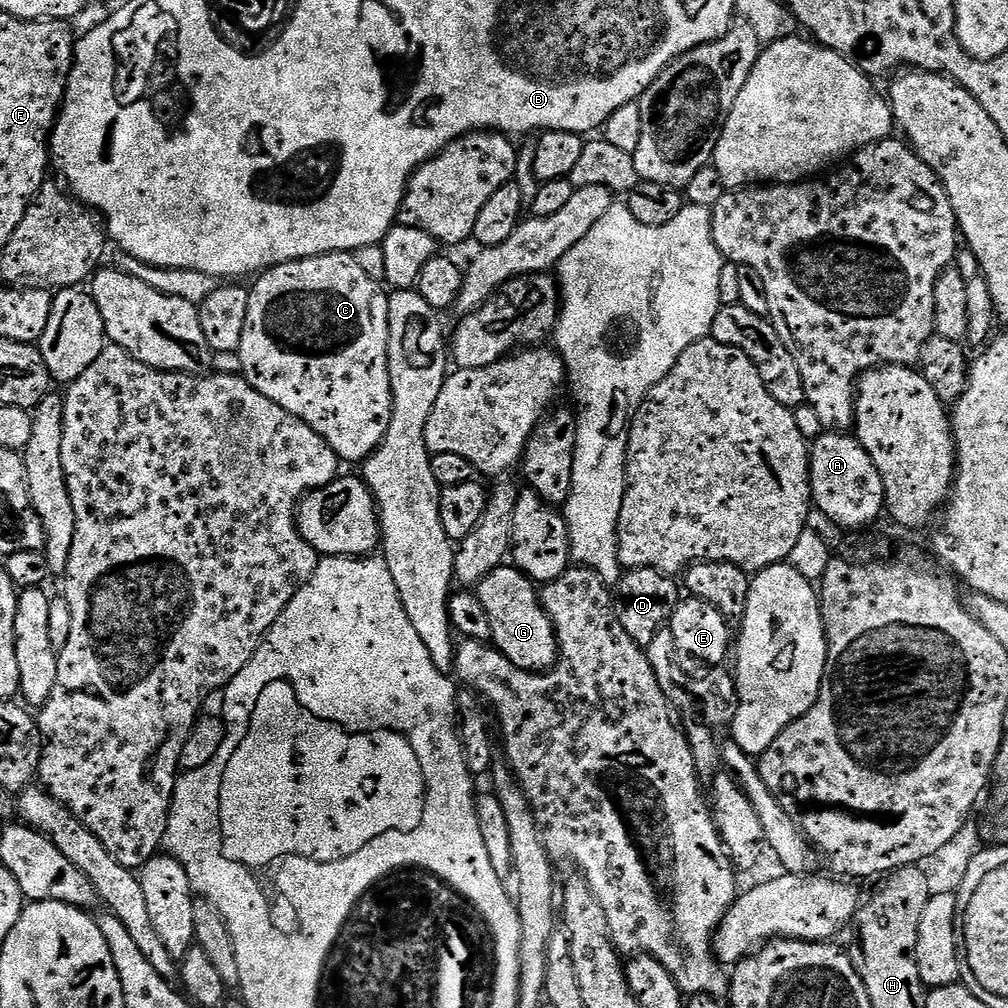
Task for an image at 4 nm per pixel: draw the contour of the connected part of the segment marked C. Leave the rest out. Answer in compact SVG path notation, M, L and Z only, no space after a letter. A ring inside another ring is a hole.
M331 252L321 256L311 256L301 260L288 260L277 268L267 269L255 277L256 285L251 285L248 297L250 310L246 310L246 330L242 330L242 346L238 353L239 371L244 379L258 390L258 394L266 394L270 402L278 402L282 410L290 410L299 420L305 420L323 440L331 446L334 454L341 461L359 465L376 451L386 438L386 430L390 430L390 414L392 413L392 391L390 390L390 366L388 365L388 297L384 284L374 282L358 267L355 255L351 252Z

